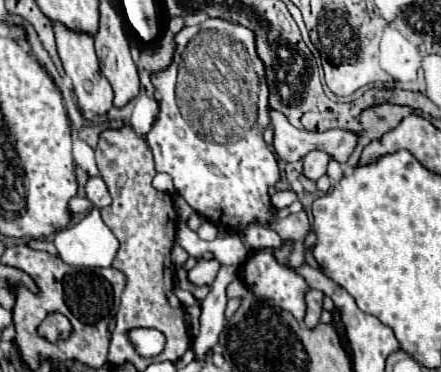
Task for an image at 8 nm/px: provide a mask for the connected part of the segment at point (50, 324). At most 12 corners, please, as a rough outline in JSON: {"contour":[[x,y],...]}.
{"contour":[[51,314],[39,334],[51,342],[67,340],[73,328],[63,314]]}

